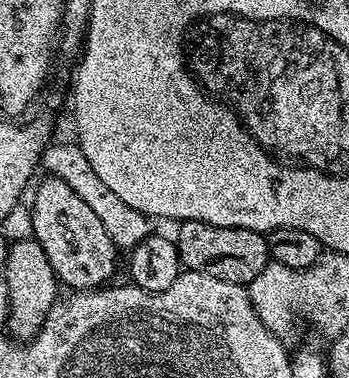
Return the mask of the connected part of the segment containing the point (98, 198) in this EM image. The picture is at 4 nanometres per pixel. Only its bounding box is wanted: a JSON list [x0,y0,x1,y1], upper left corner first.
[39,142,150,251]

